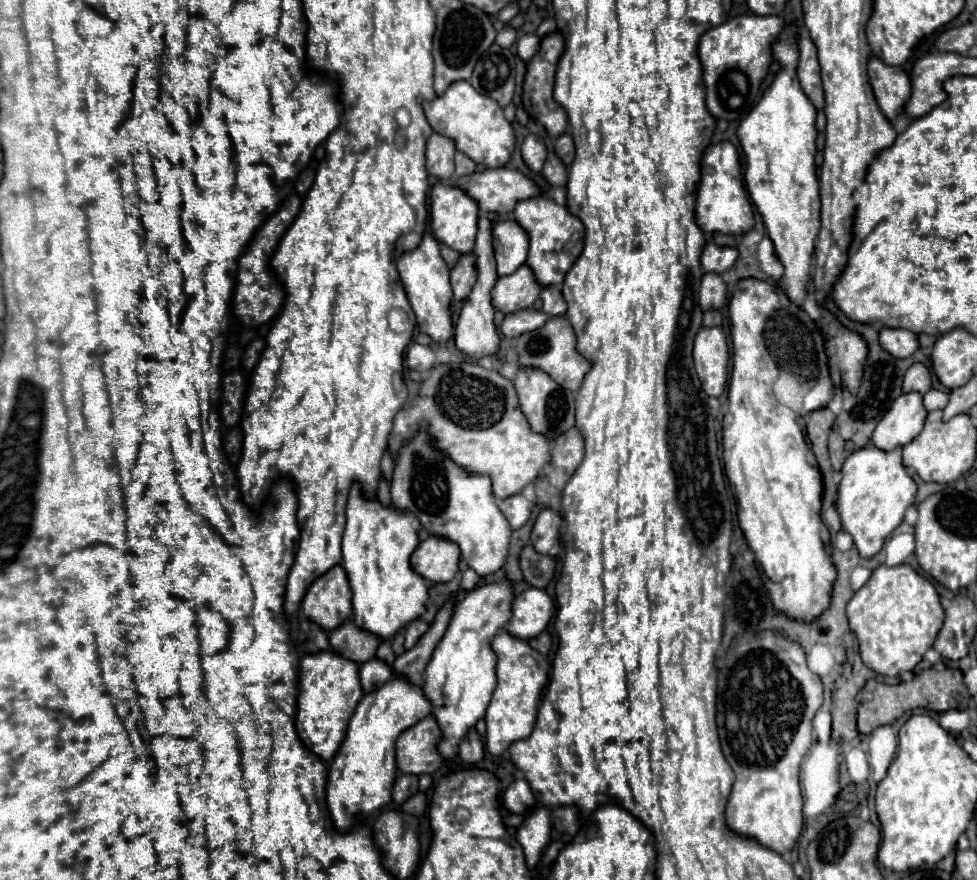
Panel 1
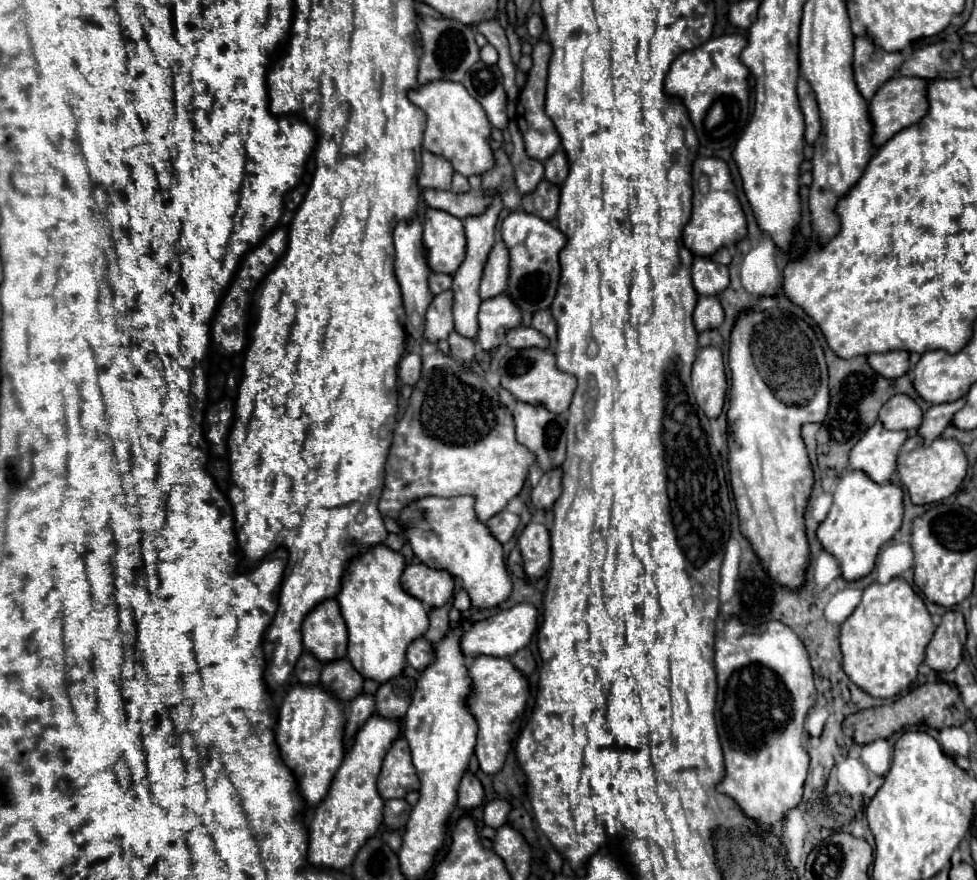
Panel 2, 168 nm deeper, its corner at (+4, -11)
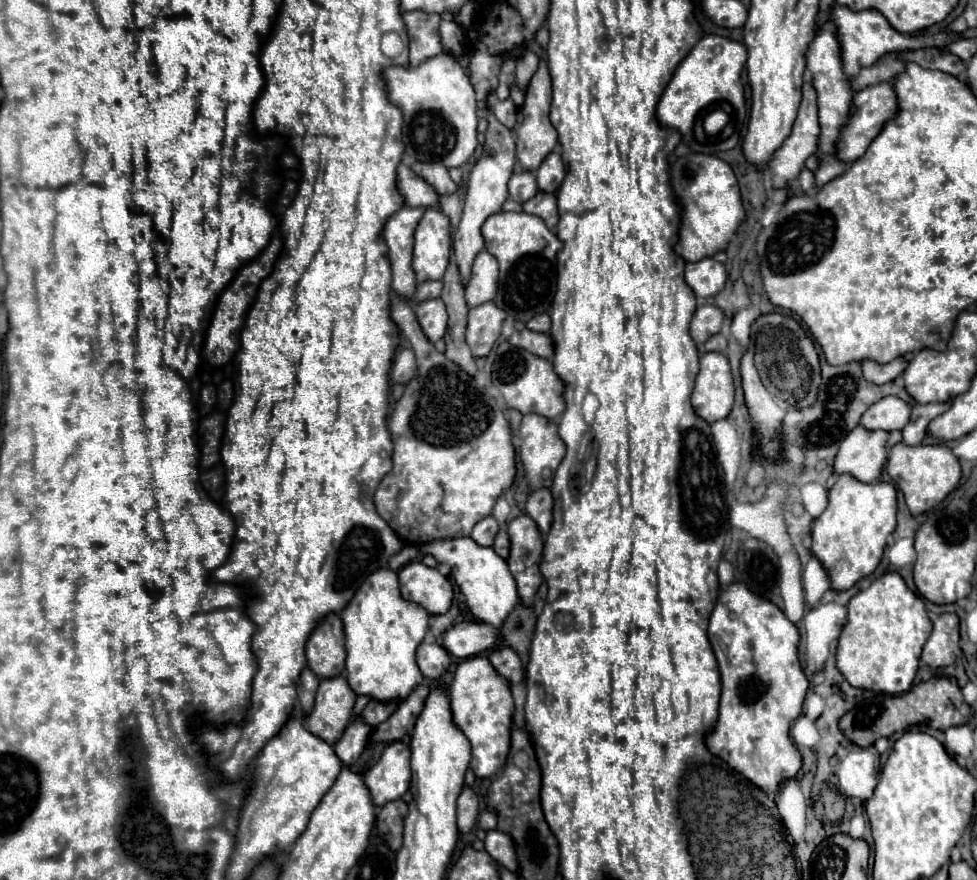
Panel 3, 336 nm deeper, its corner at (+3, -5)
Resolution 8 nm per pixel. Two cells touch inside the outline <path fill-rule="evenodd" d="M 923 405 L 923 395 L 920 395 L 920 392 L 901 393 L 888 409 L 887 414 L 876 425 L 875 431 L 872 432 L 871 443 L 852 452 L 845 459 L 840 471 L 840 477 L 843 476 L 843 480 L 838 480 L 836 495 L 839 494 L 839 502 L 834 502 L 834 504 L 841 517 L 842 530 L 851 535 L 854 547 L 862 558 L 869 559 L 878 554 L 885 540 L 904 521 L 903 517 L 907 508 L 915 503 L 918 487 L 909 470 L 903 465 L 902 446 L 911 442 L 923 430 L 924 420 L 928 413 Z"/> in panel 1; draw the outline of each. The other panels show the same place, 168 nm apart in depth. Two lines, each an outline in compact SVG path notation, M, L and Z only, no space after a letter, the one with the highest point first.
M920 392L901 393L872 432L872 446L890 451L911 442L924 428L928 411L923 405Z
M869 443L845 459L838 480L839 502L834 502L841 517L842 530L854 540L862 558L869 559L882 549L885 540L902 524L905 511L915 503L917 483L903 465L902 447L883 451Z

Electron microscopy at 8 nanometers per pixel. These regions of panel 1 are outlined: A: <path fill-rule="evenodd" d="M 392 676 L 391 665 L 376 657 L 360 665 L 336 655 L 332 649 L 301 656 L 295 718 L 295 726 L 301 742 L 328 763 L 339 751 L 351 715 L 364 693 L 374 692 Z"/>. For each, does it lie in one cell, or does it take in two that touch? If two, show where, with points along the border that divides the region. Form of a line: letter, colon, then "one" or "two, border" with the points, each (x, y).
A: two, border (360, 665), (358, 676), (363, 693)

